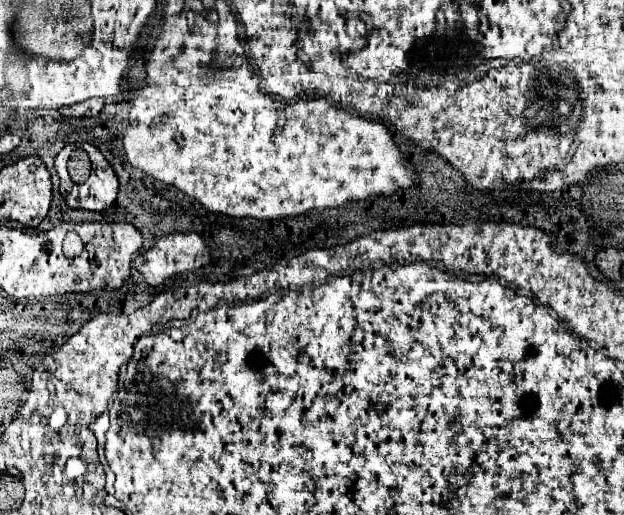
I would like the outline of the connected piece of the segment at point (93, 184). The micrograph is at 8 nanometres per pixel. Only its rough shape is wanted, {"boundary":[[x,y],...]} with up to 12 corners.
{"boundary":[[89,142],[81,144],[93,164],[83,184],[61,184],[71,208],[107,210],[119,180]]}

